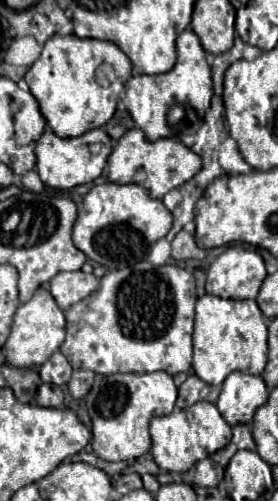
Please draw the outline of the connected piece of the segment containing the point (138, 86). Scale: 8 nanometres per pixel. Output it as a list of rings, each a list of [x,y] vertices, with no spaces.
[[[186,28],[176,38],[178,62],[170,72],[156,76],[132,76],[126,82],[126,94],[122,102],[126,104],[132,120],[146,132],[148,140],[158,138],[180,138],[184,134],[194,134],[204,120],[206,110],[212,100],[212,72],[206,62],[206,52],[198,36]]]

